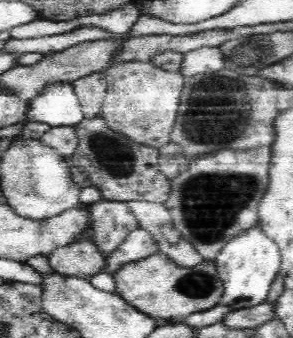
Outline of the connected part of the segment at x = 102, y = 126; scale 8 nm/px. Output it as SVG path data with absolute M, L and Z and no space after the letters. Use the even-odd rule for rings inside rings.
M99 115L83 118L72 125L78 144L67 160L83 170L93 186L102 192L102 200L150 201L165 204L171 198L171 181L158 168L158 148L141 145L111 131Z

